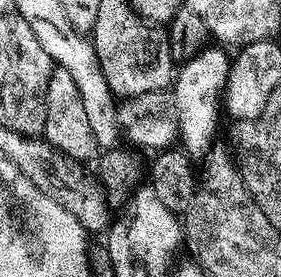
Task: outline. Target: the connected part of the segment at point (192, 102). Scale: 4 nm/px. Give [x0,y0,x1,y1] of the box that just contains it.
[172,46,232,158]

